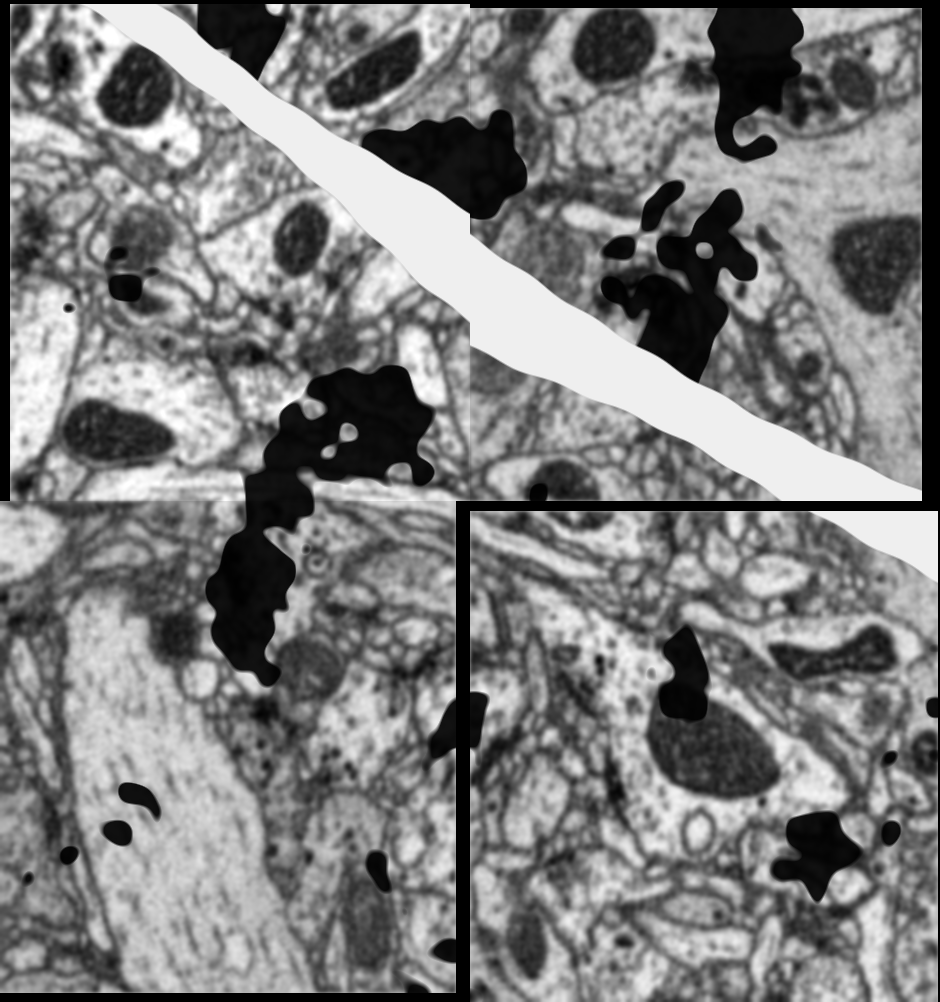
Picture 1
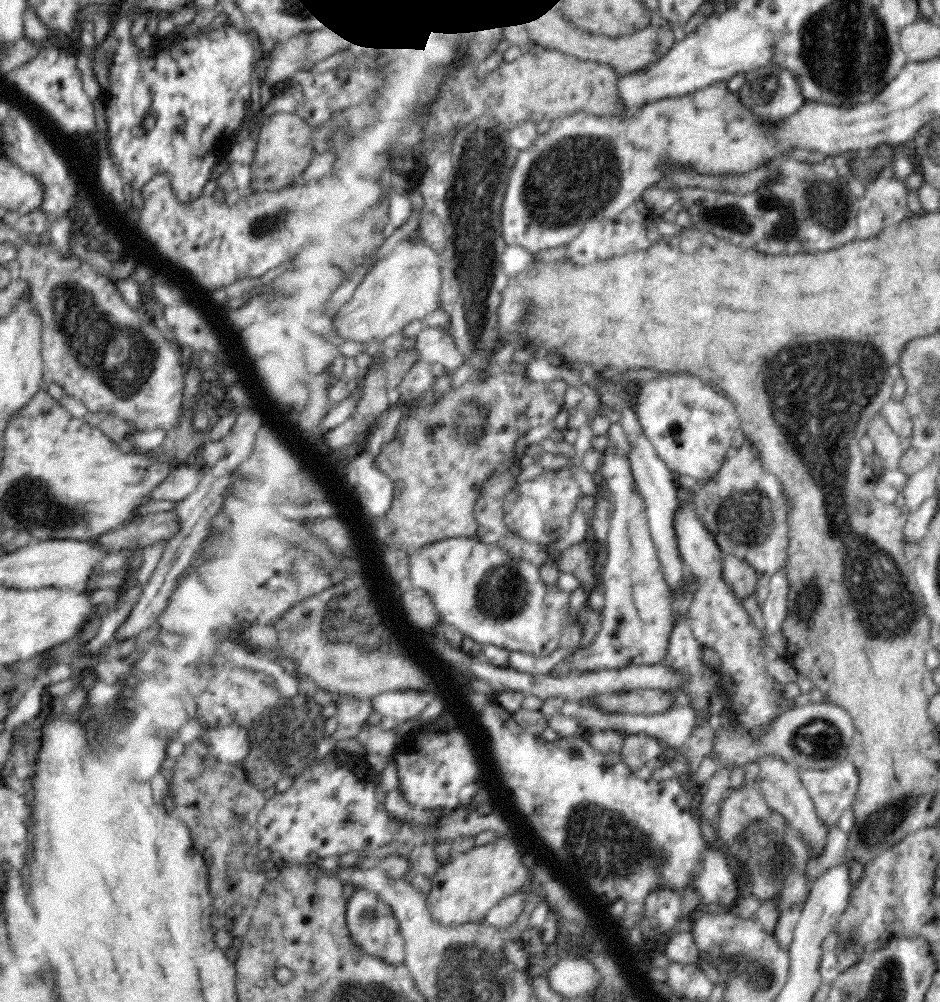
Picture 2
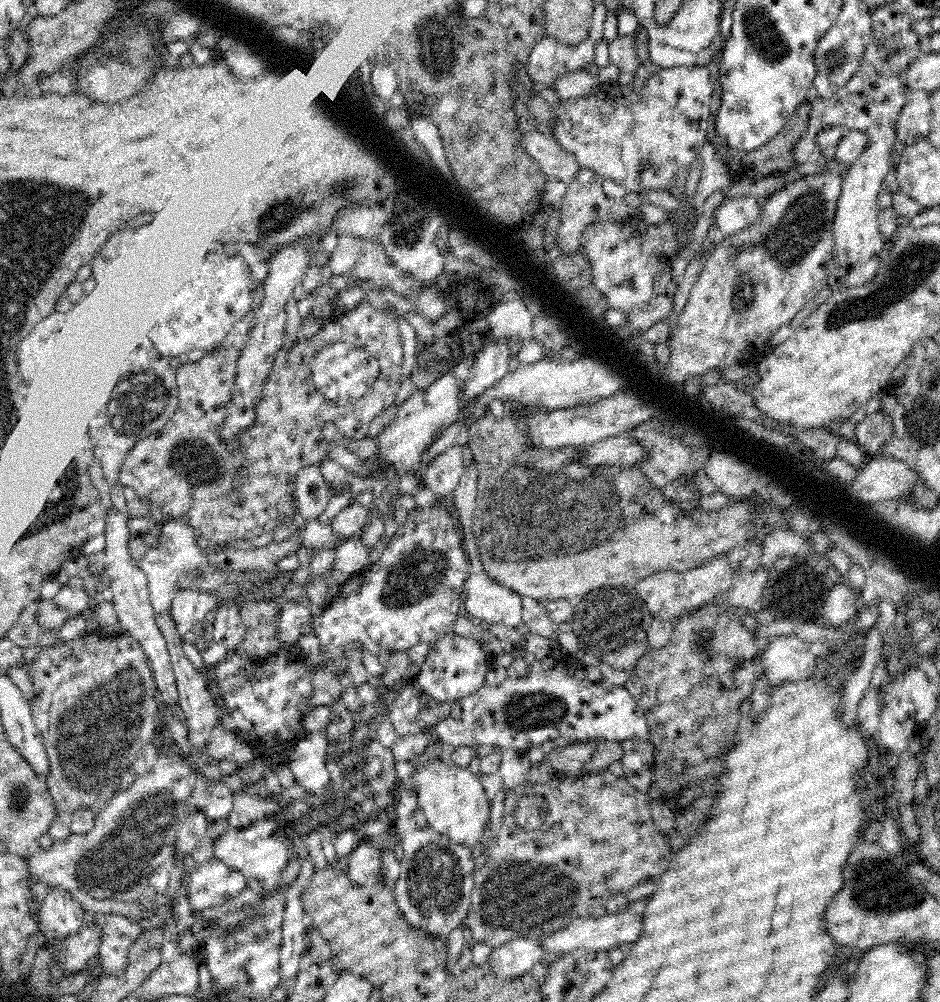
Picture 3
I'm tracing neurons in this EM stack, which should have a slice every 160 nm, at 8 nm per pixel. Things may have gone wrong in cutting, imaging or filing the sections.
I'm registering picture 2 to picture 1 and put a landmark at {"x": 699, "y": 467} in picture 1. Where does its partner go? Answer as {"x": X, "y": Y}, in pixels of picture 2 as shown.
{"x": 656, "y": 564}

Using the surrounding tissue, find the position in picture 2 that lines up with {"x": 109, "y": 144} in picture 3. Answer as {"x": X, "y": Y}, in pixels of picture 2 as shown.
{"x": 733, "y": 304}

